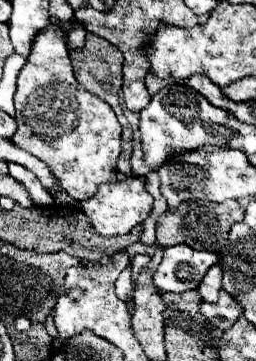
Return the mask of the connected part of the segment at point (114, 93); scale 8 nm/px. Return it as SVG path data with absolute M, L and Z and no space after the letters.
M87 32L84 47L70 51L70 59L72 59L72 67L74 67L74 77L78 79L78 83L82 83L82 87L86 91L90 91L90 93L98 95L102 101L110 103L114 113L118 115L118 121L122 125L122 155L118 157L118 171L124 173L126 177L130 177L132 175L132 167L130 167L132 129L130 129L130 123L128 123L128 119L124 117L124 113L120 109L120 97L118 97L118 91L122 87L122 63L124 63L124 55L114 45L110 45L110 41Z

